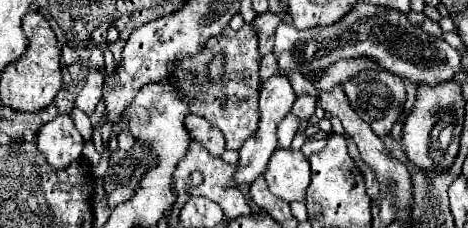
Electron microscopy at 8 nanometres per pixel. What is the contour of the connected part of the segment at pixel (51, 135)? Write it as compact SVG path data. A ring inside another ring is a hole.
M61 114L39 128L37 146L53 168L67 168L75 158L81 158L83 136L71 116Z

